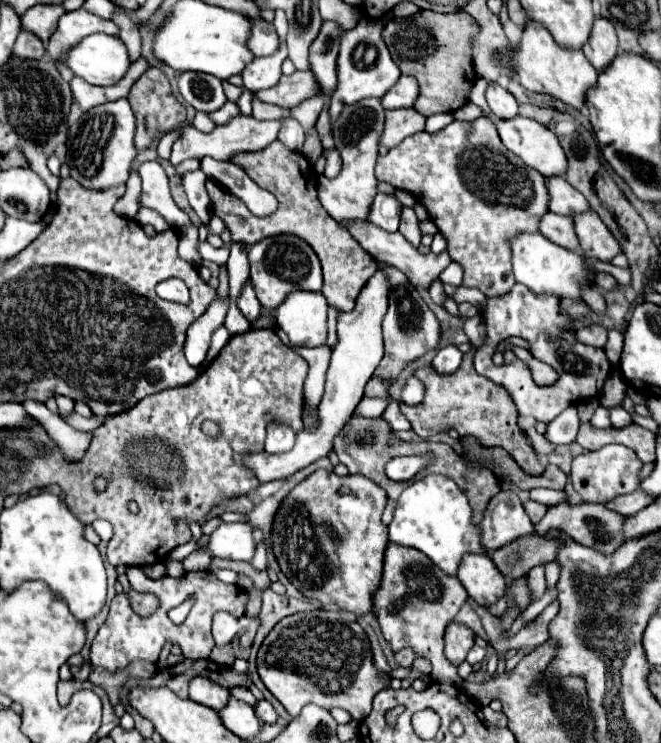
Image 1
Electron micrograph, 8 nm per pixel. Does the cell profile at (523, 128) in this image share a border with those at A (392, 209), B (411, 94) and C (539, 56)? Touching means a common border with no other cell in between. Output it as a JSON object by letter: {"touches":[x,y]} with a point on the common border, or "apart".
{"A":"apart","B":"apart","C":"apart"}

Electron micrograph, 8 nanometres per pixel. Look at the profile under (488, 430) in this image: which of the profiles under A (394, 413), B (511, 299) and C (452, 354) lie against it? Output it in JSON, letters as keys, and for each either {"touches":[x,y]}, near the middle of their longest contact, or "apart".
{"A":{"touches":[404,415]},"B":{"touches":[494,383]},"C":{"touches":[448,373]}}

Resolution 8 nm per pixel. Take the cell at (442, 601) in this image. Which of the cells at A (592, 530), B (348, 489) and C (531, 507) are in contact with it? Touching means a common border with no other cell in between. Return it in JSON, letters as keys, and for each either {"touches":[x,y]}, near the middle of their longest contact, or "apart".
{"A":"apart","B":{"touches":[381,577]},"C":"apart"}

